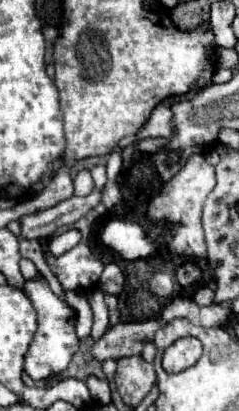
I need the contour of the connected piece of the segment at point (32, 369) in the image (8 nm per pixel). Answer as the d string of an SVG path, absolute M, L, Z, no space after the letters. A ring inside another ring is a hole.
M35 277L31 281L25 283L23 291L29 295L29 299L33 301L37 315L39 315L39 329L35 333L35 339L29 347L29 353L25 357L25 373L31 375L31 379L39 381L39 379L47 379L51 375L61 373L63 369L67 369L73 353L79 349L79 339L75 335L75 323L77 323L77 315L73 311L73 307L69 307L67 303L63 303L47 285L47 281L43 277Z

